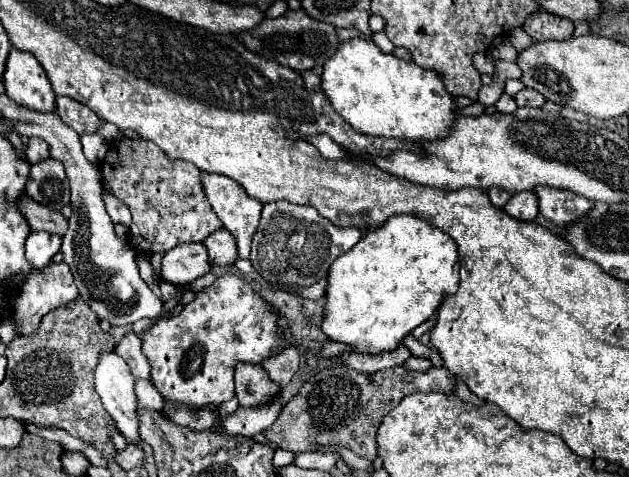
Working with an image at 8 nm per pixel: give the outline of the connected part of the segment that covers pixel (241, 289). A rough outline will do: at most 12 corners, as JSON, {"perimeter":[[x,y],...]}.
{"perimeter":[[223,275],[141,335],[155,389],[205,407],[261,363],[273,307]]}

